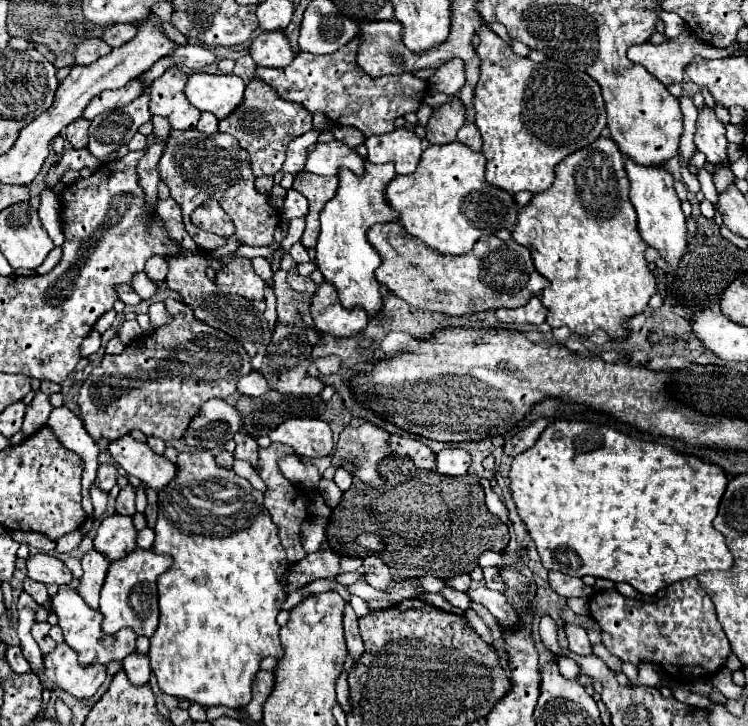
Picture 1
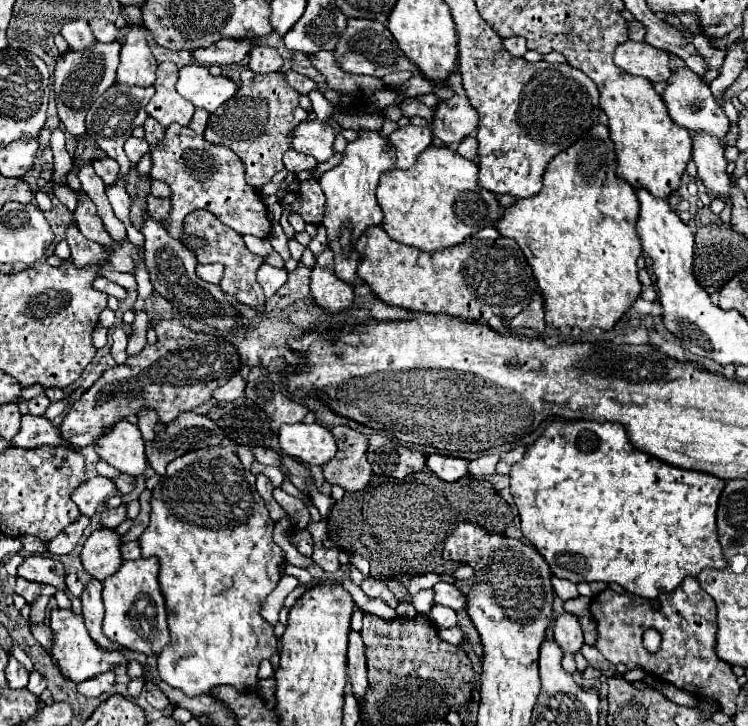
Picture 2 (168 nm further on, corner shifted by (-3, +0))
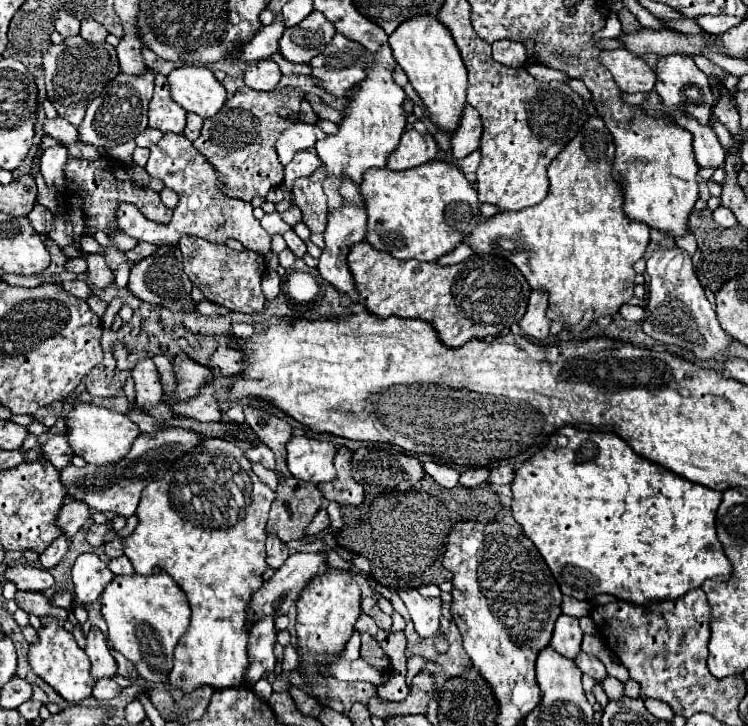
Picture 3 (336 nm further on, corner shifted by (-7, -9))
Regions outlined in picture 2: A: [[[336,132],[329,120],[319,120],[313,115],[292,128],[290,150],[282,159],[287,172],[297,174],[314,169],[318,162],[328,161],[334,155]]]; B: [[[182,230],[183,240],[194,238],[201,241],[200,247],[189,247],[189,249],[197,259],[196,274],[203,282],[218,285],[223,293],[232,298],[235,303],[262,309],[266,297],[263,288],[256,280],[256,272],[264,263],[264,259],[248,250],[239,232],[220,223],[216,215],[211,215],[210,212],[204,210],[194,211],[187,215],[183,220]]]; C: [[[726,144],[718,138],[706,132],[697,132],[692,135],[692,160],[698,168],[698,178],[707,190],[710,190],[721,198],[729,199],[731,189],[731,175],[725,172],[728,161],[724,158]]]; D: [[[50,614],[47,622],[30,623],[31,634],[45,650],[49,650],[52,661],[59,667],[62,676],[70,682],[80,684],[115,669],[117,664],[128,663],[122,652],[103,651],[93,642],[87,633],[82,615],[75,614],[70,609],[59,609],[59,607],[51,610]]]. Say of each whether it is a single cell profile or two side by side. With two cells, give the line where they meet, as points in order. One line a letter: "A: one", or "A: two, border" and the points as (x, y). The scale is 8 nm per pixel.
A: two, border (290, 149), (309, 154), (317, 163)
B: two, border (198, 265), (214, 262), (220, 263), (223, 270), (218, 285)
C: one
D: two, border (47, 622), (51, 632), (49, 649)

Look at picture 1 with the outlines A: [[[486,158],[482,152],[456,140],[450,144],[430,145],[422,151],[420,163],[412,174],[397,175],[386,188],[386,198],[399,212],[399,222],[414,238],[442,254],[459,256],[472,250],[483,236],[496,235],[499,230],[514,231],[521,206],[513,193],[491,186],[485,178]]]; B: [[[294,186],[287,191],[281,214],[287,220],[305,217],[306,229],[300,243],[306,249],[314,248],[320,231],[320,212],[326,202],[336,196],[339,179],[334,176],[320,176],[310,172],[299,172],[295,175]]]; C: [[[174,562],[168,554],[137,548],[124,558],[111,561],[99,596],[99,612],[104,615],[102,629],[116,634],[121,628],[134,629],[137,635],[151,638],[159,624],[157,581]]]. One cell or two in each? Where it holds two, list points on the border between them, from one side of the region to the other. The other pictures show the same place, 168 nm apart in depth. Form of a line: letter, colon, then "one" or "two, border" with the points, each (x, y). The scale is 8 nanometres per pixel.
A: one
B: two, border (292, 188), (296, 189), (306, 200), (308, 207), (305, 217)
C: one

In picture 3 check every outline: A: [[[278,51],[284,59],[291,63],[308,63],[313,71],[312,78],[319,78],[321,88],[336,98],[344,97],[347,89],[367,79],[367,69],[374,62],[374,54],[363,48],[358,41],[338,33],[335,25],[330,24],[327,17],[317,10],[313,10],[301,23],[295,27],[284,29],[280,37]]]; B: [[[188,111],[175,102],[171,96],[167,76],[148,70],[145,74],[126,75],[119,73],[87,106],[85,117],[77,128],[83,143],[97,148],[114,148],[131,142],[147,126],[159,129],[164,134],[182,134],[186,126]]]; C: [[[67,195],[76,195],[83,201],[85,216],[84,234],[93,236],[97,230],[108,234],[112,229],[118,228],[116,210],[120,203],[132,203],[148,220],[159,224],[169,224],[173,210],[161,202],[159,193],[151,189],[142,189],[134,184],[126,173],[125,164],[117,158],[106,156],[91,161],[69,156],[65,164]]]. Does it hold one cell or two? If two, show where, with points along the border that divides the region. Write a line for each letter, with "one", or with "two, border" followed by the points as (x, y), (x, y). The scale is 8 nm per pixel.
A: two, border (337, 33), (332, 37), (331, 42), (310, 63)
B: two, border (156, 74), (153, 77), (153, 93), (147, 106), (148, 125)
C: one

